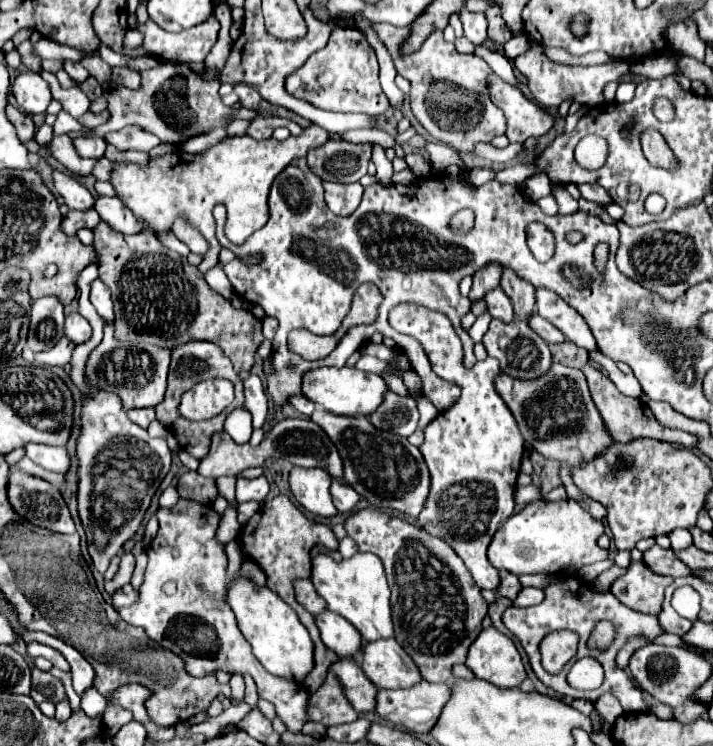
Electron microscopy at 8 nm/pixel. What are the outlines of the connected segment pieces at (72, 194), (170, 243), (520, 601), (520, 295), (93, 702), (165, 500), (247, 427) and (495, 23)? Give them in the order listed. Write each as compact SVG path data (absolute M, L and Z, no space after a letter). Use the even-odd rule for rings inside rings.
M55 170L53 176L55 176L55 188L63 196L65 204L69 208L73 208L73 210L91 210L93 208L95 198L81 182L77 182L75 178L65 176L59 170Z
M155 232L155 236L157 236L169 250L175 250L175 252L179 252L179 254L183 254L183 256L189 254L189 248L187 248L185 244L181 244L173 234L157 234L157 232Z
M523 588L521 592L519 592L519 596L515 598L515 606L533 606L533 604L539 604L541 600L545 600L543 598L543 590L539 590L539 588Z
M503 270L503 274L501 274L501 288L511 298L515 314L519 318L529 318L529 314L535 308L533 284L525 282L523 278L517 278L517 274L513 274L511 270Z
M89 688L85 690L85 694L81 694L81 708L85 710L87 716L97 716L105 710L105 698L97 692L97 688Z
M170 485L159 497L160 507L172 508L180 499L175 486Z
M233 410L225 420L224 431L230 435L230 437L237 444L247 444L249 438L251 438L251 414L247 410Z
M489 8L489 10L485 12L485 16L487 16L487 20L489 20L489 38L491 38L493 42L505 44L505 42L511 38L511 32L509 32L509 28L507 28L505 22L503 22L501 12Z

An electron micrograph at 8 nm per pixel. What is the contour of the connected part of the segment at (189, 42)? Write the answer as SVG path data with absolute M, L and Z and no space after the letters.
M209 16L199 26L193 26L185 32L165 32L155 22L147 20L145 24L137 26L145 32L143 48L149 54L159 56L163 60L183 60L183 62L203 62L213 48L219 32L219 22L215 16Z

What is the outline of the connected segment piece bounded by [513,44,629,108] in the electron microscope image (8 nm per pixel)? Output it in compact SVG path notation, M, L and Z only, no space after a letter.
M531 44L529 50L519 54L513 62L517 70L529 78L529 88L543 108L557 108L563 100L587 104L587 106L599 106L603 104L603 94L601 94L603 86L611 80L617 80L621 74L629 70L629 64L625 62L601 64L601 66L559 66L547 60L539 44Z

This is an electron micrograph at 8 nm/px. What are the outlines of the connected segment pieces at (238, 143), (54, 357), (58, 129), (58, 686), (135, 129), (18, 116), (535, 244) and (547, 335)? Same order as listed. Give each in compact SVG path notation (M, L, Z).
M315 124L303 128L299 136L289 136L279 142L275 138L269 140L253 140L249 136L241 138L225 138L217 146L201 152L187 154L183 150L175 150L163 158L151 158L147 168L139 168L135 164L115 164L113 186L117 196L125 206L133 210L133 214L141 216L153 230L169 230L175 216L183 214L209 242L209 250L199 264L204 275L219 262L221 246L215 236L215 224L211 210L219 202L227 208L225 236L233 244L245 242L251 234L261 229L269 219L268 195L271 182L275 176L289 166L295 158L305 158L305 154L315 146L321 146L331 140L331 134Z
M61 338L61 342L57 342L51 350L47 352L39 352L35 354L35 360L43 366L65 366L71 362L71 354L75 350L75 344L69 340L69 338Z
M62 110L53 125L53 136L67 134L70 131L89 132L89 128L82 126L75 118Z
M31 668L31 692L29 692L29 696L37 702L37 704L41 704L41 702L45 702L45 700L51 700L51 702L59 702L59 700L63 700L65 698L65 688L63 688L63 684L57 680L57 678L53 678L49 672L41 672L39 668Z
M127 126L119 132L109 132L105 136L105 142L115 146L117 150L141 150L141 152L149 152L151 148L155 148L159 144L159 138L153 136L147 130L141 130L139 126Z
M13 104L7 106L7 114L9 114L9 120L15 124L17 136L19 136L21 140L29 140L29 138L33 138L33 134L35 134L35 126L33 126L31 116L19 112Z
M531 224L527 232L527 244L539 262L547 262L553 256L553 234L543 224Z
M533 312L533 318L529 318L527 324L529 324L545 342L549 342L549 344L555 344L555 342L563 342L563 340L565 340L563 334L561 334L551 322L543 320L537 312Z

